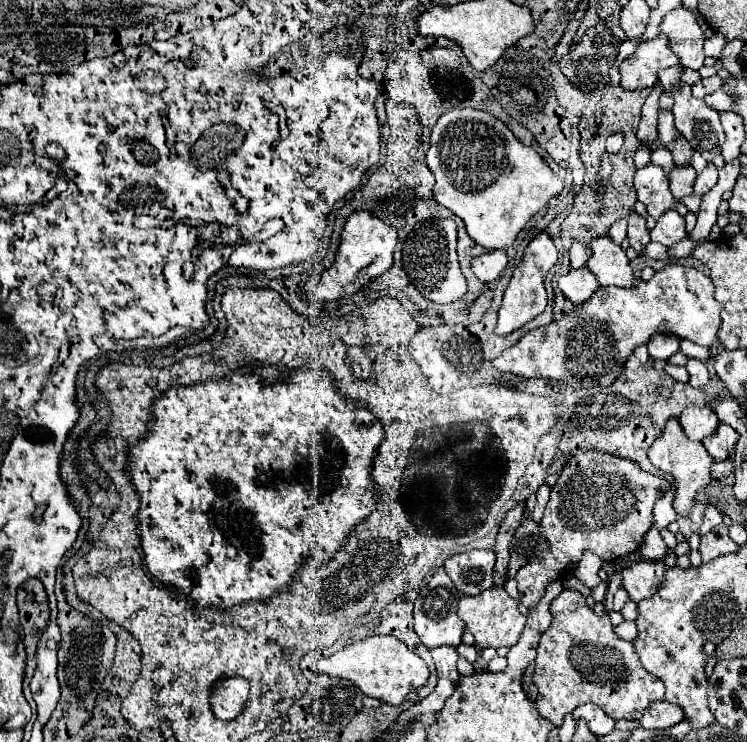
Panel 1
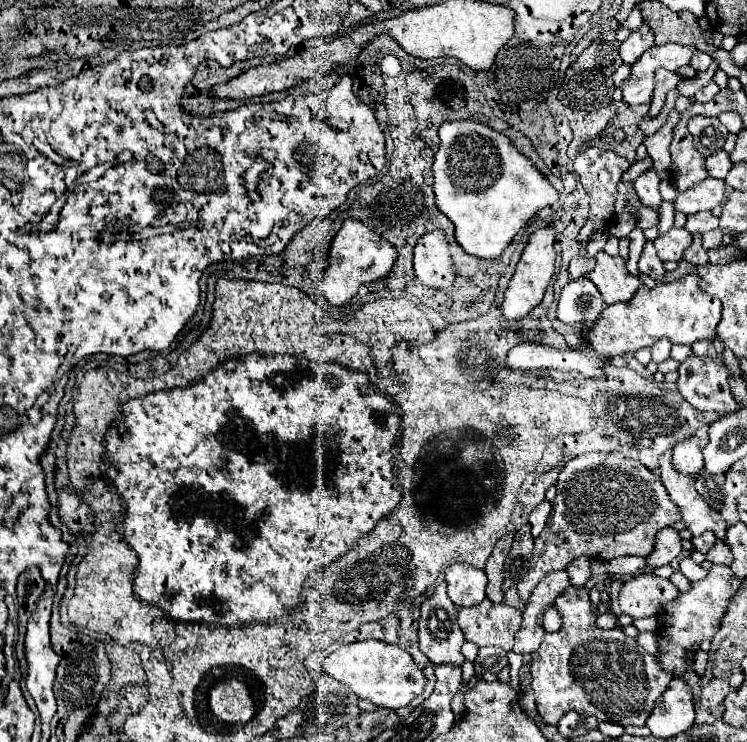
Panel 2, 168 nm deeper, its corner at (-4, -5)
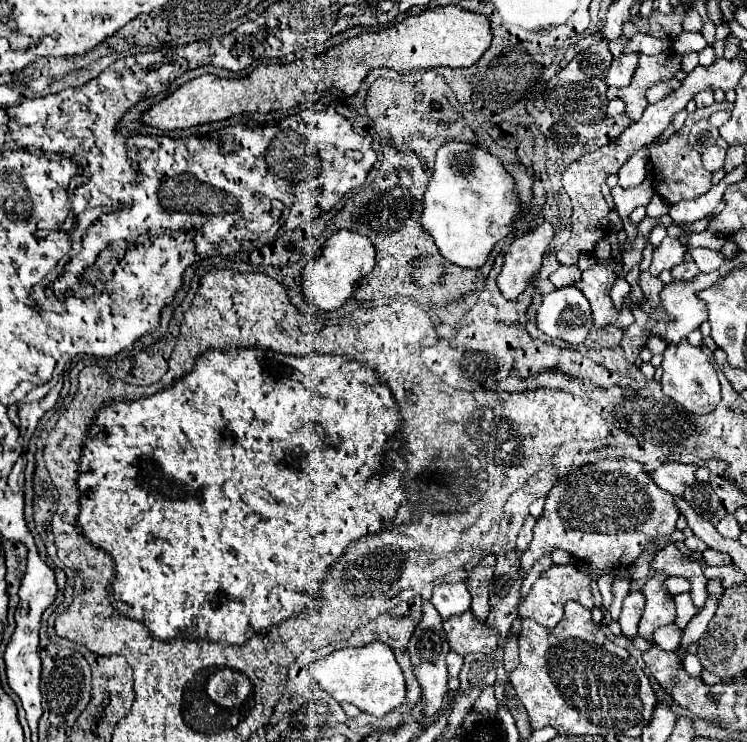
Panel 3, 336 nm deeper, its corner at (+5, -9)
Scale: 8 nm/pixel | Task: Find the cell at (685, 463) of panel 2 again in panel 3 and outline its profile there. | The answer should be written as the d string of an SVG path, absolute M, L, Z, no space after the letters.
M664 463L654 471L652 479L660 489L672 493L674 497L680 497L684 489L694 483L696 469L698 467L686 465L686 463Z

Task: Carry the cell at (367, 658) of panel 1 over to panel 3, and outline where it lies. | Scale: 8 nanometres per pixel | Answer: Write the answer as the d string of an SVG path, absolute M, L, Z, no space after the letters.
M374 641L364 647L352 649L338 649L332 651L328 657L314 661L308 665L314 681L332 695L338 703L352 703L360 711L370 713L374 717L384 717L392 709L400 707L406 697L406 685L400 665L394 659L394 653L386 643Z

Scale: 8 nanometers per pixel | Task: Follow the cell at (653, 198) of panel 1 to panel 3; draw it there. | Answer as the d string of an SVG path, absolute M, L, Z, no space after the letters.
M640 149L636 151L622 167L618 173L618 185L628 189L628 187L636 187L644 181L646 177L646 163L648 163L648 151Z

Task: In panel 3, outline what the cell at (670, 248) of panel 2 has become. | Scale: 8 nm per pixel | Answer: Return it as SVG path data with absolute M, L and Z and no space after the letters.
M666 237L658 249L654 249L652 265L650 265L650 275L658 277L662 271L672 269L682 263L686 253L686 247L676 239L676 237Z

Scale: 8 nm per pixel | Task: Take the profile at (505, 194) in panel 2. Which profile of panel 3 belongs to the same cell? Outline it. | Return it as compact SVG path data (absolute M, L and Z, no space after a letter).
M448 141L438 149L420 223L434 239L444 259L458 267L482 267L494 245L512 231L518 209L520 203L514 191L514 179L500 159L486 149L458 141Z

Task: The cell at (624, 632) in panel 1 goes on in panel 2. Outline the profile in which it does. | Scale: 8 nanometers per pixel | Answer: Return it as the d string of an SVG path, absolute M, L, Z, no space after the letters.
M639 633L637 635L637 643L651 655L657 655L657 641L653 633Z

